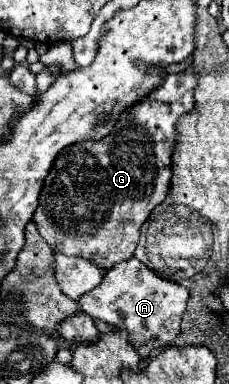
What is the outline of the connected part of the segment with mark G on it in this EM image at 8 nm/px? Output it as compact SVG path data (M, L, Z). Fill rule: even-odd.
M186 68L182 74L168 74L164 84L148 94L132 110L124 112L108 134L100 142L78 142L64 148L40 192L40 204L34 212L34 222L40 236L64 256L80 256L98 264L102 270L110 270L116 262L134 256L140 226L148 220L150 212L166 198L172 178L172 148L176 144L176 118L194 108L194 86L196 76Z

